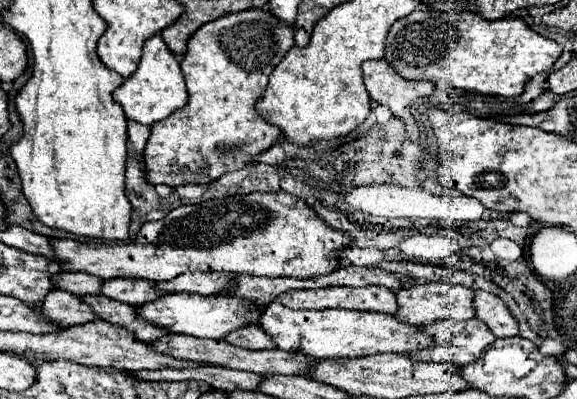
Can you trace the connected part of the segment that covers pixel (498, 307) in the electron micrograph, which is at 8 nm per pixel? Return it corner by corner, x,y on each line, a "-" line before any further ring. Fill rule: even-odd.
475,290
475,298
477,298
477,318
483,320
497,338
519,336
519,322
515,320
515,316
509,312
509,308
501,298
483,290

